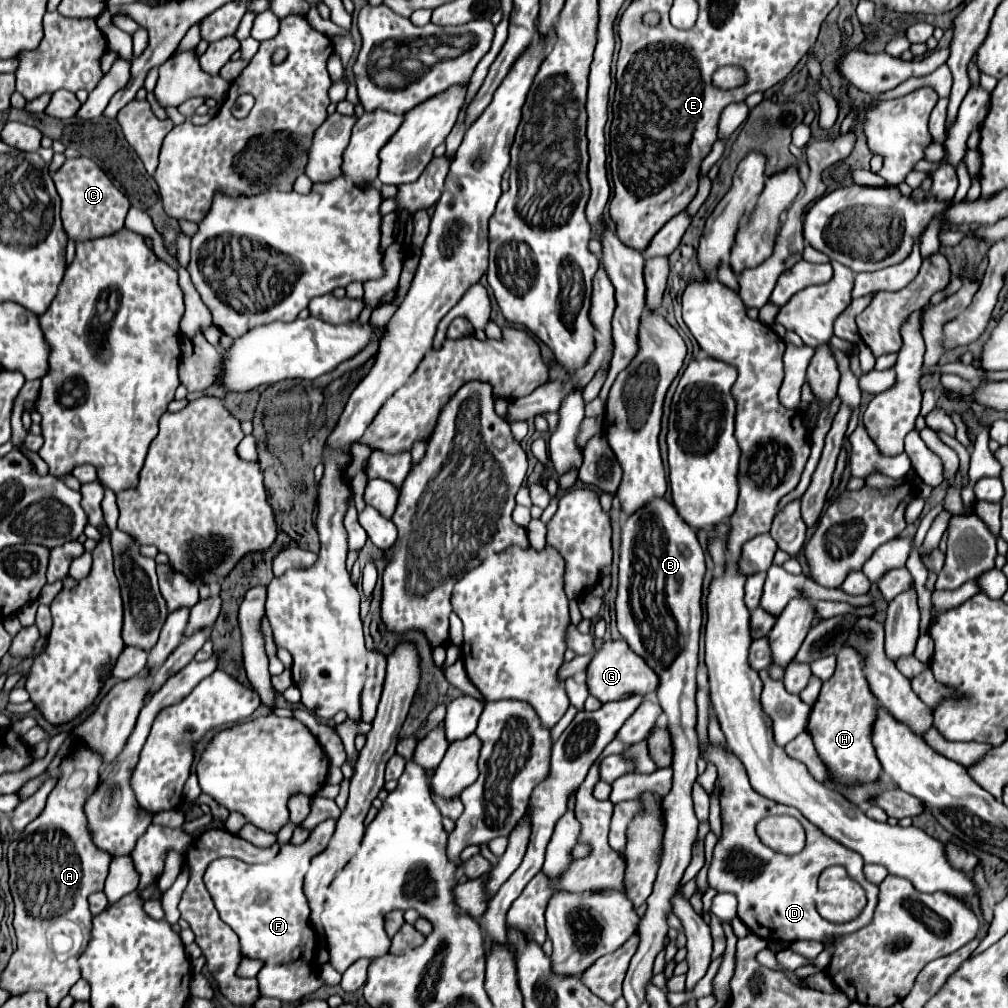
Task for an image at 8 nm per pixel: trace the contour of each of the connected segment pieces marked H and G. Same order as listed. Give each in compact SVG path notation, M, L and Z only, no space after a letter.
M844 647L838 653L836 673L822 683L820 695L806 725L820 759L830 769L832 777L842 785L852 785L854 781L876 781L882 775L880 761L872 747L872 723L876 717L876 707L878 701L864 679L862 655L858 655L858 651L852 647Z
M604 641L602 647L594 653L588 669L586 669L586 685L590 695L594 695L600 703L618 701L622 697L630 697L634 693L642 693L644 697L654 693L658 687L658 675L646 665L646 661L636 655L626 641Z

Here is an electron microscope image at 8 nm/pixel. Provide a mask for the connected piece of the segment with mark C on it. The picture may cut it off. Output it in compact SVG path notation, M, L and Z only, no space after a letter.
M88 157L66 159L66 163L54 173L54 183L62 199L62 223L68 237L74 243L112 235L124 227L124 217L130 209L128 197L114 187L108 175Z

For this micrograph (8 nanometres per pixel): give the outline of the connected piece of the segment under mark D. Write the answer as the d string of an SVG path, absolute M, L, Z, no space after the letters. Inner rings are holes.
M698 741L698 751L700 751L700 759L716 765L718 783L720 783L722 835L712 851L712 861L708 867L708 883L718 893L734 893L738 897L738 917L742 919L742 923L758 937L764 937L770 941L790 941L790 943L800 941L800 939L824 941L836 935L854 933L862 929L864 925L868 925L872 921L874 907L878 901L878 885L872 885L870 881L864 879L862 857L858 857L858 853L846 849L844 845L838 845L838 841L826 837L820 829L814 829L814 825L810 825L810 821L806 821L806 817L802 817L798 809L788 807L788 805L778 805L776 801L762 797L758 791L754 791L748 781L748 773L742 761L728 747L714 745L710 741L706 743ZM768 815L792 815L802 823L802 827L806 829L806 847L802 853L782 855L762 845L762 841L756 835L756 825L760 819ZM830 865L846 867L846 871L854 875L852 879L858 881L868 895L868 903L864 911L854 921L848 921L842 925L834 925L822 919L820 913L816 911L814 893L816 893L818 875L822 873L822 869Z

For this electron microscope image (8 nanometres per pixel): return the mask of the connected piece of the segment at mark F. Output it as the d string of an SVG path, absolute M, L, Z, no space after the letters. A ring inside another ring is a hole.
M328 819L314 827L310 837L302 845L282 845L278 855L270 863L248 865L236 859L216 859L204 873L204 885L214 901L220 919L232 927L240 937L242 955L248 959L260 959L264 965L256 975L260 993L264 997L276 997L280 1001L296 1003L316 993L322 987L322 979L314 971L316 959L316 933L310 925L310 909L302 891L302 881L308 871L310 859L322 853L334 835L336 821ZM234 883L238 883L234 903Z

